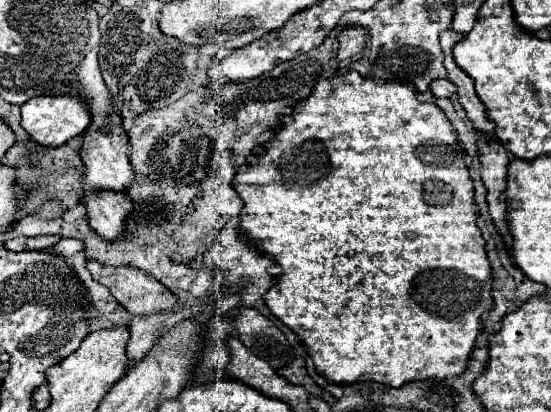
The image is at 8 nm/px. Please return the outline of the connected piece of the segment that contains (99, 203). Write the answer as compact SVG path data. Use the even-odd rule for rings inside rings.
M85 192L81 204L87 210L89 226L105 240L117 240L125 230L125 220L131 212L131 198L125 192Z

